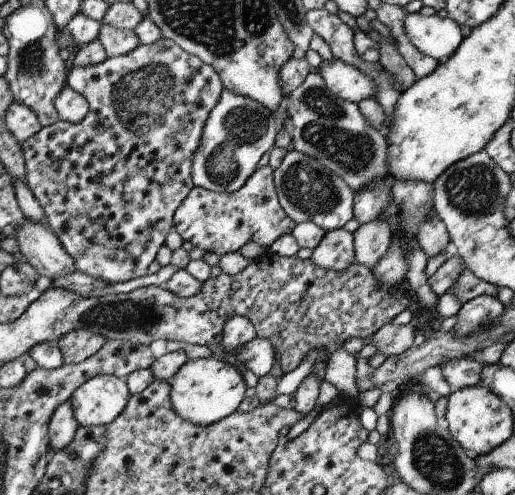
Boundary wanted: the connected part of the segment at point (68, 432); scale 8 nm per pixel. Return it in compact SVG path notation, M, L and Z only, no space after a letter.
M69 399L59 405L49 423L51 450L54 452L65 449L74 440L79 426L79 422L74 416L72 401Z

